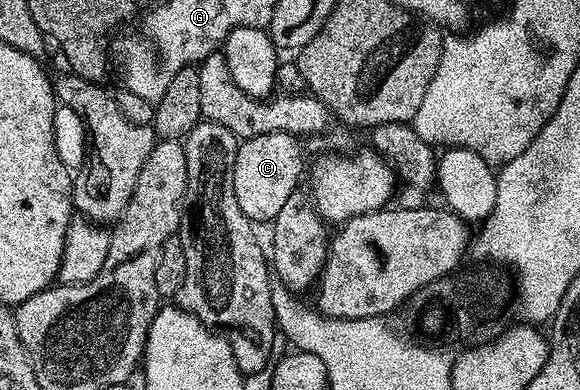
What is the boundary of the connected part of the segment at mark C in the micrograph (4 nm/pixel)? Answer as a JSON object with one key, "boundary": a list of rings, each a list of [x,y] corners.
{"boundary":[[[284,131],[265,133],[240,142],[233,164],[233,197],[237,197],[241,213],[245,213],[245,217],[252,224],[270,224],[277,217],[277,213],[281,213],[285,201],[289,201],[289,193],[300,190],[303,151],[299,148],[299,143],[296,136]]]}

